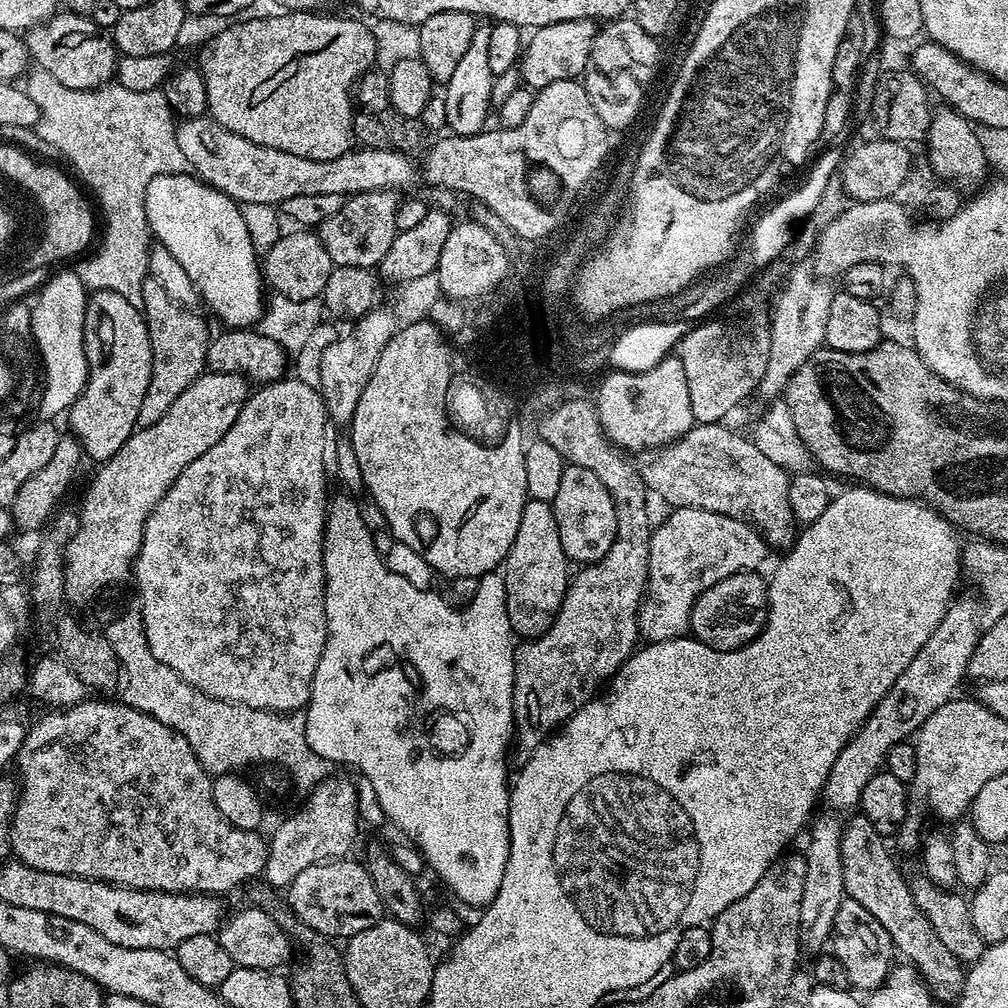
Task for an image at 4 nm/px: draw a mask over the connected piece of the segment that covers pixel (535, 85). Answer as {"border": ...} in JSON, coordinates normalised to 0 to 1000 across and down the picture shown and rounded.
{"border":[[[563,20],[538,26],[523,37],[514,60],[519,82],[529,89],[546,85],[546,81],[572,78],[584,66],[587,59],[587,40],[593,31],[592,21]]]}

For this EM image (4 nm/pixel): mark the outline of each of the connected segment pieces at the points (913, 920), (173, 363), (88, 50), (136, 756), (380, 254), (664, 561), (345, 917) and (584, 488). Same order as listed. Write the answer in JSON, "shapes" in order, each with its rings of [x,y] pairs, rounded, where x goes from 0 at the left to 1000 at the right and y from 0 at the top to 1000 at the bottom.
{"shapes":[[[[848,807],[842,814],[839,813],[834,822],[833,851],[835,857],[835,871],[840,892],[851,895],[851,899],[863,903],[871,915],[879,923],[885,933],[885,939],[893,944],[900,955],[907,957],[913,963],[913,969],[921,977],[922,984],[930,993],[947,993],[956,981],[957,957],[935,935],[931,935],[931,927],[927,919],[911,903],[905,890],[902,874],[897,874],[891,858],[885,854],[881,846],[878,830],[867,822],[866,817],[856,807]]],[[[149,276],[144,277],[139,286],[139,298],[151,348],[151,374],[145,383],[145,395],[141,395],[141,407],[137,407],[137,422],[144,425],[157,419],[169,399],[173,399],[173,395],[177,395],[177,391],[181,391],[181,387],[185,387],[185,383],[192,380],[203,368],[208,328],[196,311],[169,296],[169,292]]],[[[63,14],[43,23],[33,24],[27,29],[23,37],[24,44],[28,48],[28,55],[34,61],[39,70],[50,73],[62,85],[69,85],[73,89],[85,89],[86,87],[102,87],[114,76],[117,49],[110,39],[99,36],[83,36],[72,44],[56,44],[59,36],[67,32],[67,20]]],[[[87,692],[80,697],[72,698],[70,701],[64,701],[63,704],[53,705],[51,707],[53,710],[42,711],[33,722],[29,721],[25,725],[20,747],[14,753],[15,761],[20,761],[20,770],[18,769],[20,794],[16,798],[16,807],[12,809],[10,818],[12,844],[15,852],[34,863],[38,863],[38,859],[44,859],[44,863],[50,867],[62,867],[62,863],[51,863],[54,861],[54,833],[242,833],[244,837],[242,837],[240,849],[236,849],[236,853],[228,853],[224,857],[218,857],[218,873],[210,873],[212,871],[212,867],[210,867],[204,873],[200,871],[198,879],[202,879],[203,887],[223,887],[222,885],[232,884],[237,877],[242,877],[245,873],[252,872],[253,869],[257,870],[266,854],[267,834],[263,830],[261,833],[257,829],[259,827],[257,824],[249,821],[237,821],[224,815],[224,812],[220,812],[216,800],[212,800],[212,792],[208,785],[207,767],[203,766],[201,760],[198,759],[192,744],[185,734],[172,722],[161,720],[161,716],[157,716],[149,708],[139,706],[122,696],[114,698],[111,694],[105,694],[109,692],[99,693],[103,694]]],[[[383,187],[370,190],[356,190],[353,194],[342,197],[339,208],[335,208],[331,216],[317,222],[317,239],[319,244],[323,244],[323,252],[327,252],[332,265],[355,264],[372,267],[377,263],[394,232],[393,213],[399,198],[393,194],[396,193],[392,189]]],[[[672,504],[664,507],[664,512],[654,521],[648,523],[647,533],[645,534],[645,548],[643,550],[643,582],[639,584],[639,593],[635,597],[635,612],[633,613],[633,621],[635,622],[635,630],[643,637],[657,637],[658,635],[668,635],[670,631],[678,631],[684,626],[684,615],[687,609],[687,602],[689,601],[691,591],[700,584],[708,581],[717,574],[724,573],[725,570],[732,569],[739,565],[750,565],[757,558],[758,551],[764,548],[763,541],[759,540],[758,533],[751,525],[742,519],[741,515],[732,512],[721,512],[720,510],[712,510],[704,506],[692,506],[691,504]]],[[[338,851],[327,853],[324,857],[313,857],[284,882],[285,900],[290,901],[292,907],[310,920],[319,931],[344,931],[351,925],[358,925],[367,919],[371,919],[382,908],[381,896],[377,893],[375,883],[371,879],[369,869],[364,860],[350,851]]],[[[564,459],[554,481],[554,490],[550,490],[546,499],[550,518],[554,522],[554,534],[558,534],[558,546],[563,551],[564,557],[568,561],[578,562],[598,554],[611,533],[611,511],[609,498],[601,482],[593,478],[593,470]]]]}

